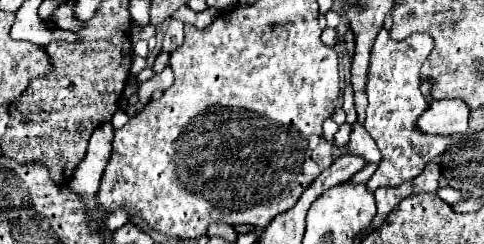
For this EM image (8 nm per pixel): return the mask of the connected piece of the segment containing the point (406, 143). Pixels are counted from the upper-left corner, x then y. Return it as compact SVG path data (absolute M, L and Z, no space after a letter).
M382 28L374 40L368 66L368 108L364 128L376 140L382 160L374 176L366 182L370 194L380 186L400 186L416 178L428 162L440 162L442 154L454 144L452 136L426 134L418 130L416 122L428 108L428 102L420 94L420 68L432 50L432 38L428 34L412 34L406 40L394 42L386 28Z

